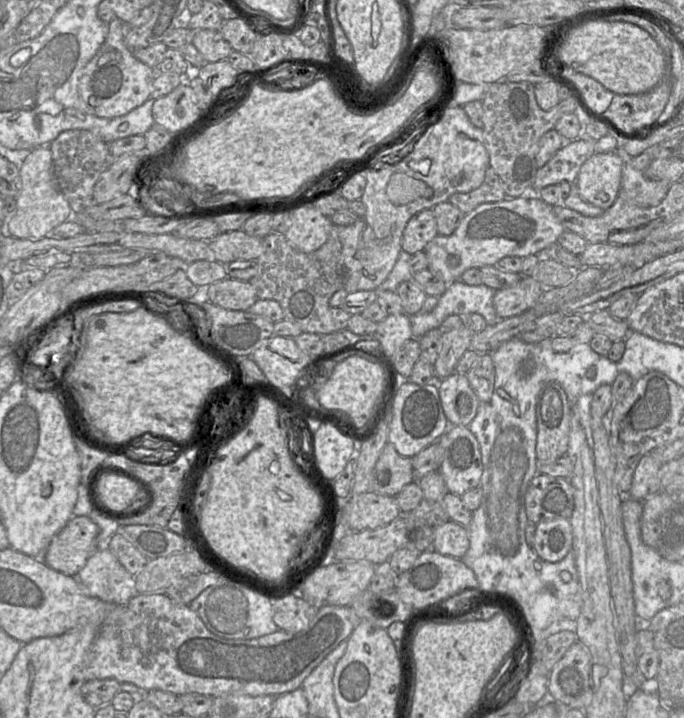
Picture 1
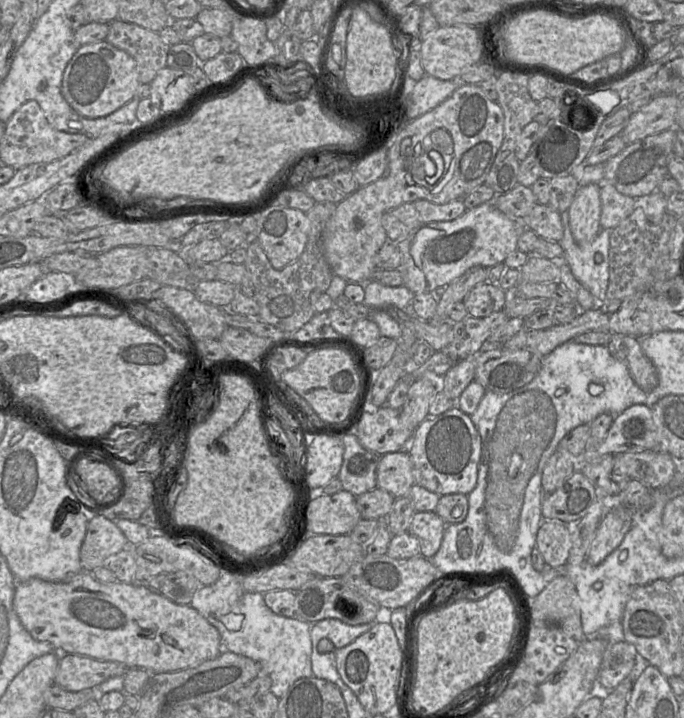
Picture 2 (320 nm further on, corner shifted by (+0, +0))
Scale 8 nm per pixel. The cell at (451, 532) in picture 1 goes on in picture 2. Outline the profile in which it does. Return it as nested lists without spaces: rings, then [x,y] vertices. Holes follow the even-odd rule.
[[[435,511],[415,512],[408,532],[419,540],[421,555],[431,559],[441,546],[445,527]]]

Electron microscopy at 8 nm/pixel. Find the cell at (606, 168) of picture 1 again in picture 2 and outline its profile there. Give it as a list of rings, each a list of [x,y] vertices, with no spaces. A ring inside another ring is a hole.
[[[601,184],[579,186],[568,209],[572,236],[578,245],[590,244],[601,228]]]

